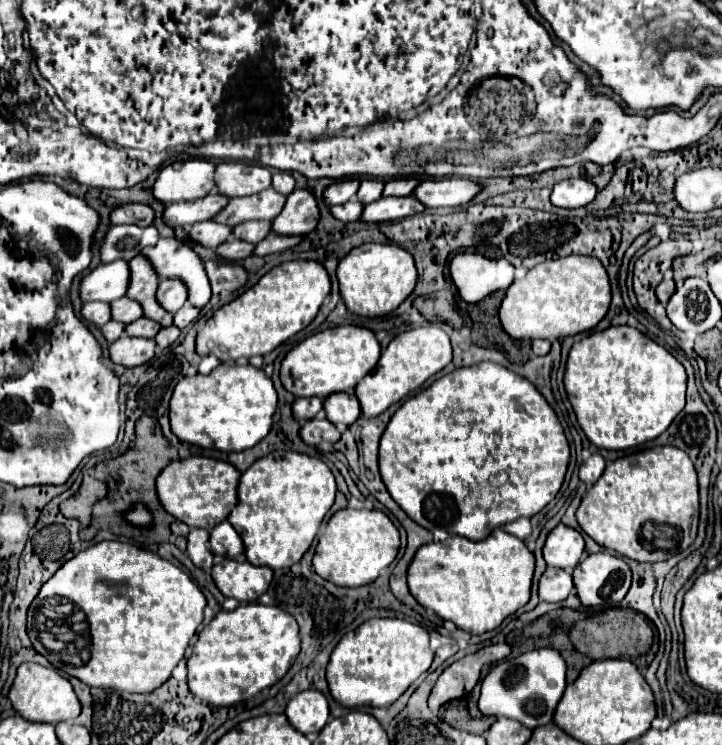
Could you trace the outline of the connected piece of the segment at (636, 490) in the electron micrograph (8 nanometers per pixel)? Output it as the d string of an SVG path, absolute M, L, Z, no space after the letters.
M673 446L633 452L609 464L577 510L579 526L603 548L637 562L661 562L683 552L697 536L697 472L689 456Z

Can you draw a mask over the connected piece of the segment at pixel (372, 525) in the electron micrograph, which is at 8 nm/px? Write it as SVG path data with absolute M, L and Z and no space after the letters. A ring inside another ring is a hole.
M343 508L335 512L325 526L325 532L315 548L313 568L321 578L337 586L355 588L375 582L381 570L385 570L395 560L397 552L399 552L399 530L385 512L367 508L361 510Z

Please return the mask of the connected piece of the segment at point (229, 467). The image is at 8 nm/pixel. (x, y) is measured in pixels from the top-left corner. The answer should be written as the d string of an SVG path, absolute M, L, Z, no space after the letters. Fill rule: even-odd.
M189 456L165 466L157 478L157 496L163 508L177 520L191 528L211 530L219 522L227 520L231 510L237 506L239 476L239 470L229 462L205 456Z

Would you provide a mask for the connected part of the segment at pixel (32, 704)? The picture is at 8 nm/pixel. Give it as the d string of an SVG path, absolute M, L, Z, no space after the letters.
M23 662L17 670L17 678L9 690L9 700L13 708L31 722L63 722L63 720L75 720L81 714L81 704L73 692L71 682L61 676L57 670L45 668L35 662Z

